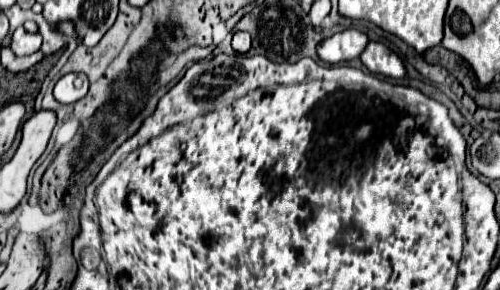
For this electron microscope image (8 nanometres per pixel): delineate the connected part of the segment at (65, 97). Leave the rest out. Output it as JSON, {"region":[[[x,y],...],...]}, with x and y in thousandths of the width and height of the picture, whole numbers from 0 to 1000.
{"region":[[[132,252],[108,293],[108,334],[120,355],[152,355],[176,321],[176,266],[168,252]]]}

